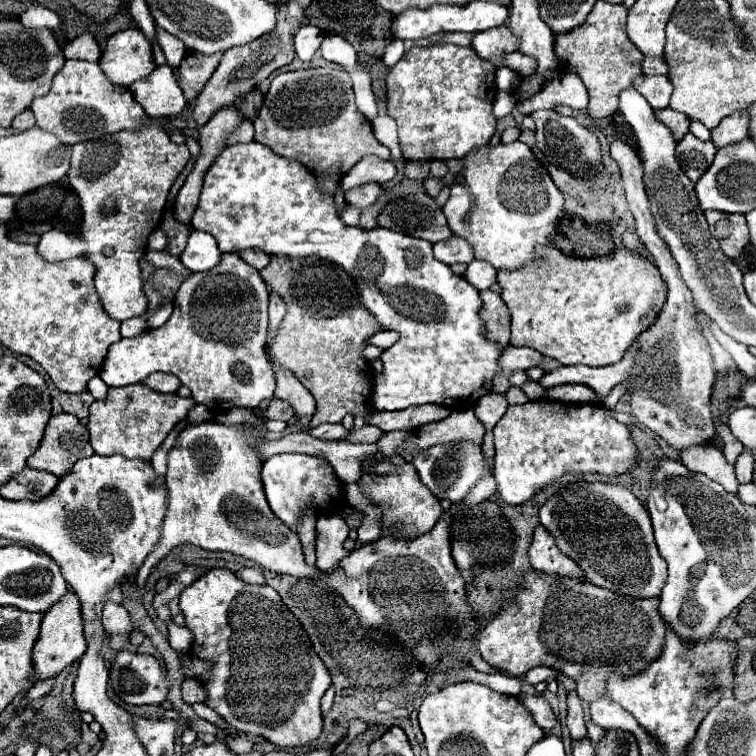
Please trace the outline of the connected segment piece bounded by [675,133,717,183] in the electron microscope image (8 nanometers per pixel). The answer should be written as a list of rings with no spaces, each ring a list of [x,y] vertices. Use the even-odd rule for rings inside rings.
[[[685,135],[675,149],[675,157],[677,161],[681,161],[681,167],[685,171],[685,175],[695,183],[705,169],[711,165],[713,157],[715,157],[717,149],[711,141],[701,141],[695,139],[695,135]]]

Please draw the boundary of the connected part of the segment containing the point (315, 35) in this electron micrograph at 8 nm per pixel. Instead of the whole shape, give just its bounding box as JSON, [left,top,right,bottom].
[295,25,323,61]

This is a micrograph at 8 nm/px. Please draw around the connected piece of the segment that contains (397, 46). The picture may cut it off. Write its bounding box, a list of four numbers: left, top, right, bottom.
[383,39,403,67]

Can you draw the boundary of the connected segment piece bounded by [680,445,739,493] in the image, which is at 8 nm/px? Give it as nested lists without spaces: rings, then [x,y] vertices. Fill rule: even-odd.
[[[713,445],[685,447],[680,451],[680,460],[689,471],[707,475],[709,479],[721,483],[729,493],[737,493],[737,481],[733,475],[733,465],[727,463],[721,449]]]

